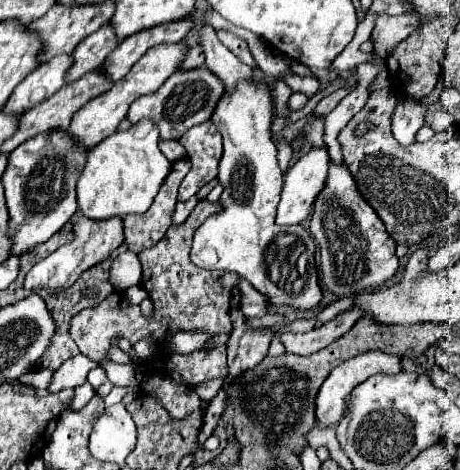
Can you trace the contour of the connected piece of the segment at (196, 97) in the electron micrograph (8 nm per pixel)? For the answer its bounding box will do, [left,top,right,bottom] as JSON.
[127,67,223,141]

